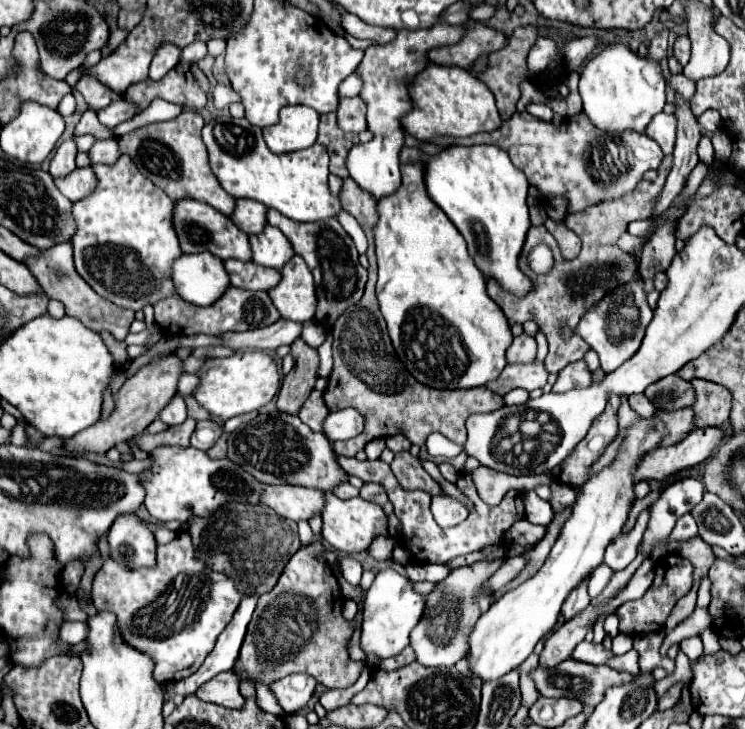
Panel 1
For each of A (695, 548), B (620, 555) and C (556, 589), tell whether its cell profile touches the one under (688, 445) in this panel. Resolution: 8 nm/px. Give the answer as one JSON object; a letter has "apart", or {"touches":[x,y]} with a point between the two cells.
{"A":"apart","B":"apart","C":{"touches":[638,461]}}

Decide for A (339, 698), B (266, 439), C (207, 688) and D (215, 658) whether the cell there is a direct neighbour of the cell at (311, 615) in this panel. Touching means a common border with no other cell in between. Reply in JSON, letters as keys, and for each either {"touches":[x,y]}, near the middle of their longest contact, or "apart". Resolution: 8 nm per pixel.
{"A":{"touches":[351,684]},"B":"apart","C":{"touches":[236,674]},"D":{"touches":[245,632]}}

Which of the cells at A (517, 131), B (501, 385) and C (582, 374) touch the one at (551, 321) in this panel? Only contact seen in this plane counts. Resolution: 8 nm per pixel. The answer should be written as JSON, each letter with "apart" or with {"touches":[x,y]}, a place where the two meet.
{"A":{"touches":[606,200]},"B":{"touches":[545,367]},"C":{"touches":[570,362]}}

